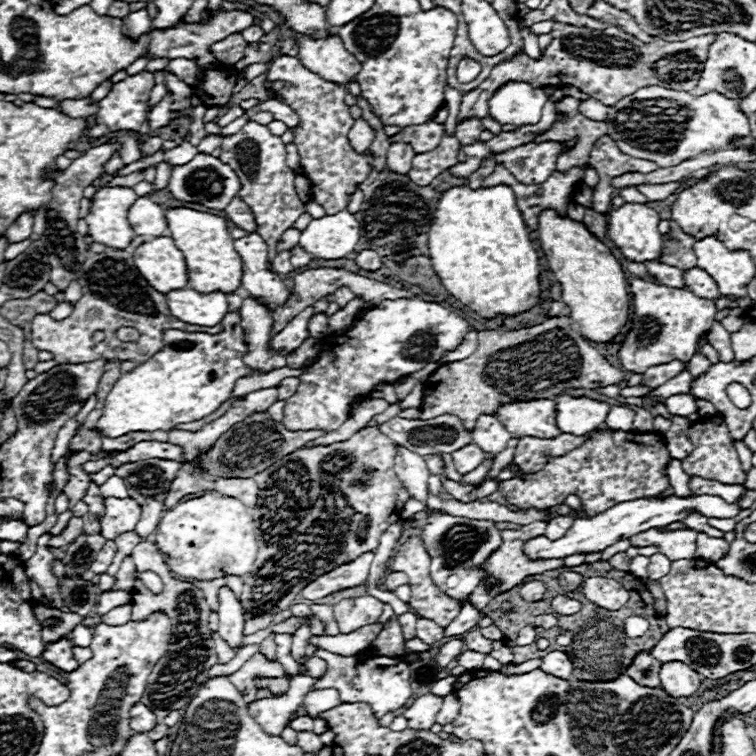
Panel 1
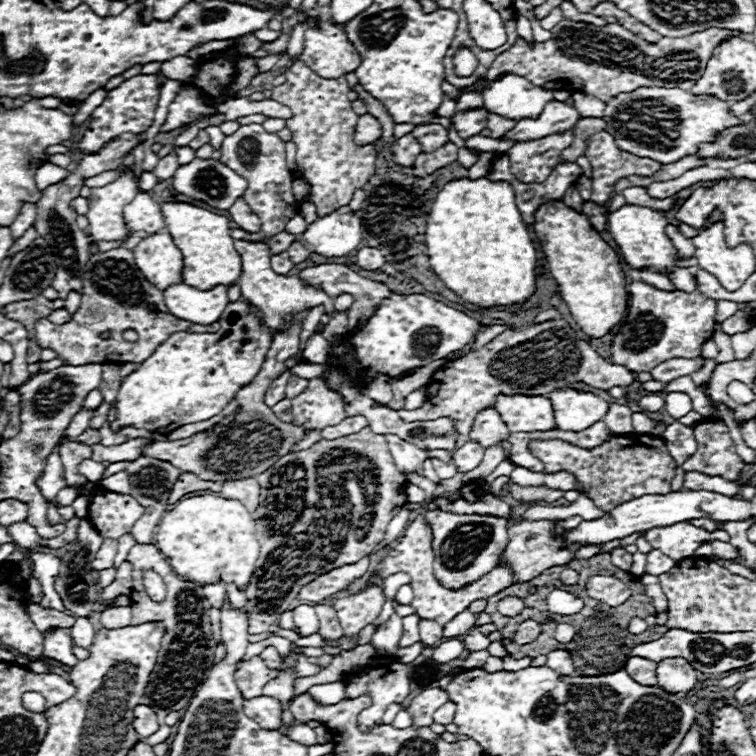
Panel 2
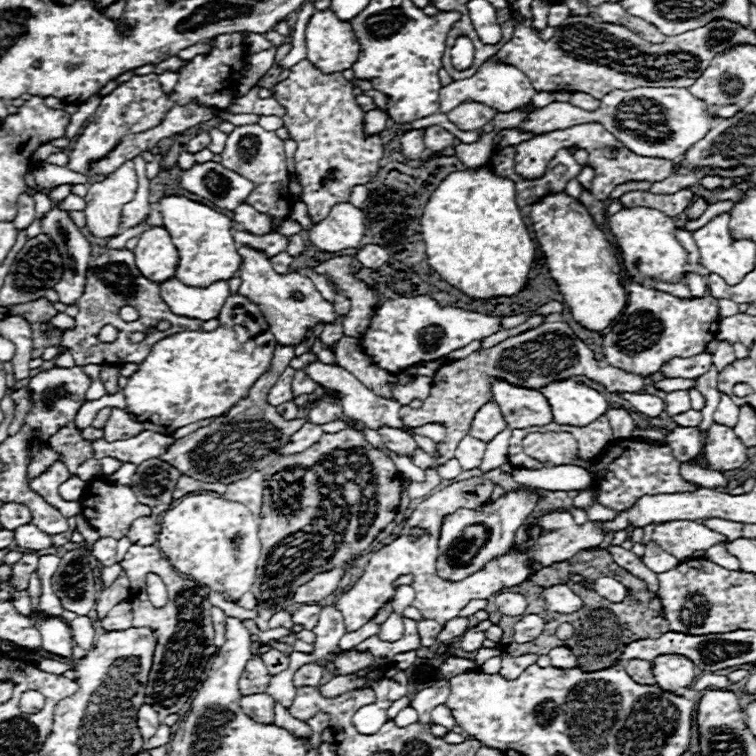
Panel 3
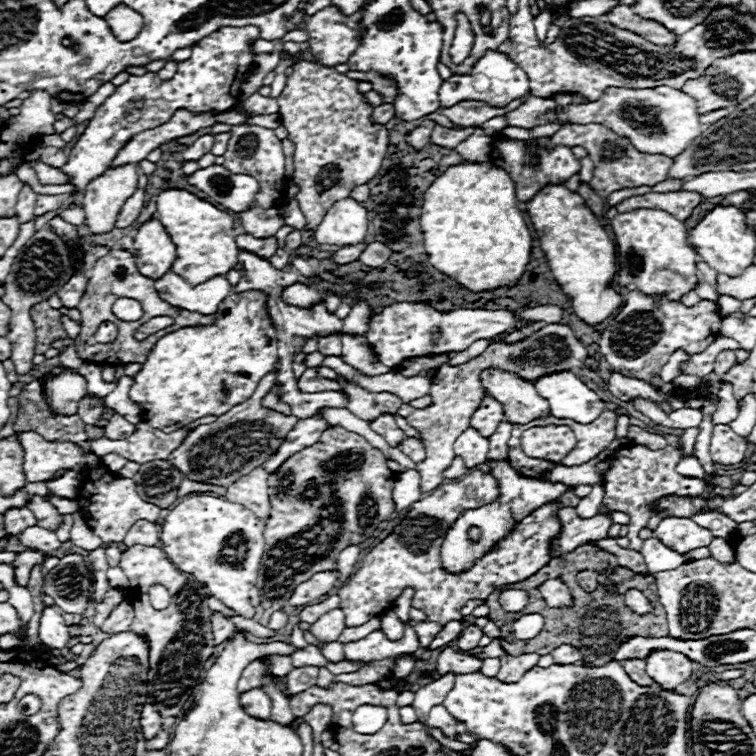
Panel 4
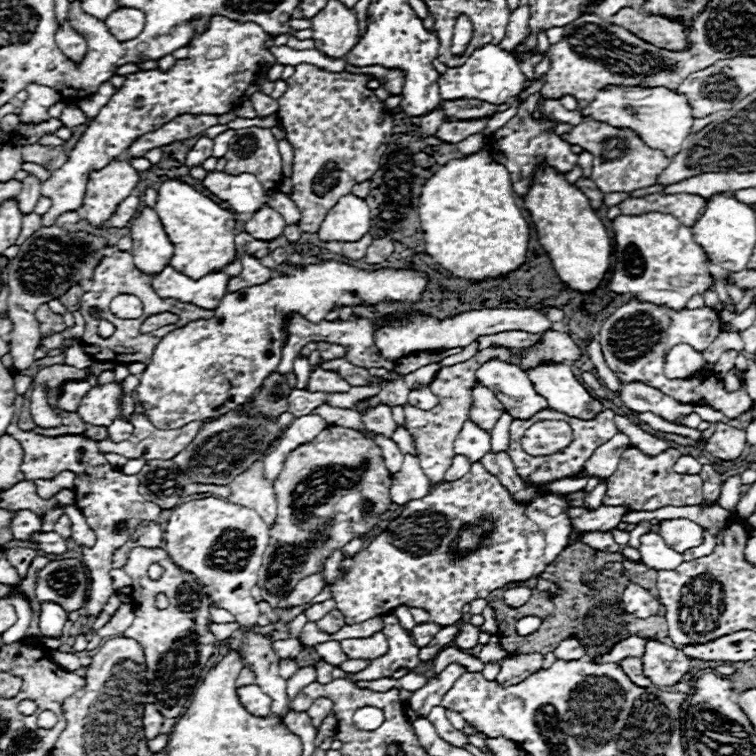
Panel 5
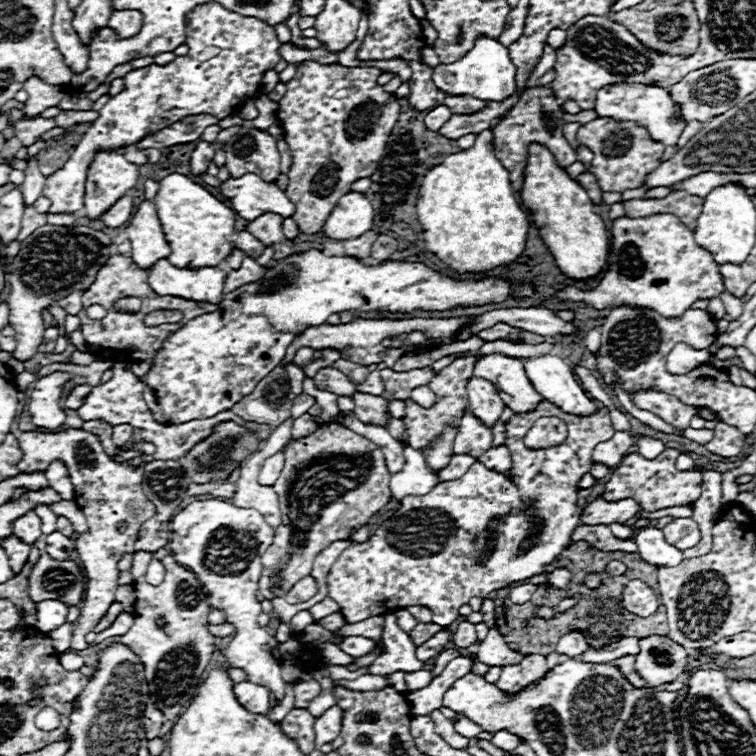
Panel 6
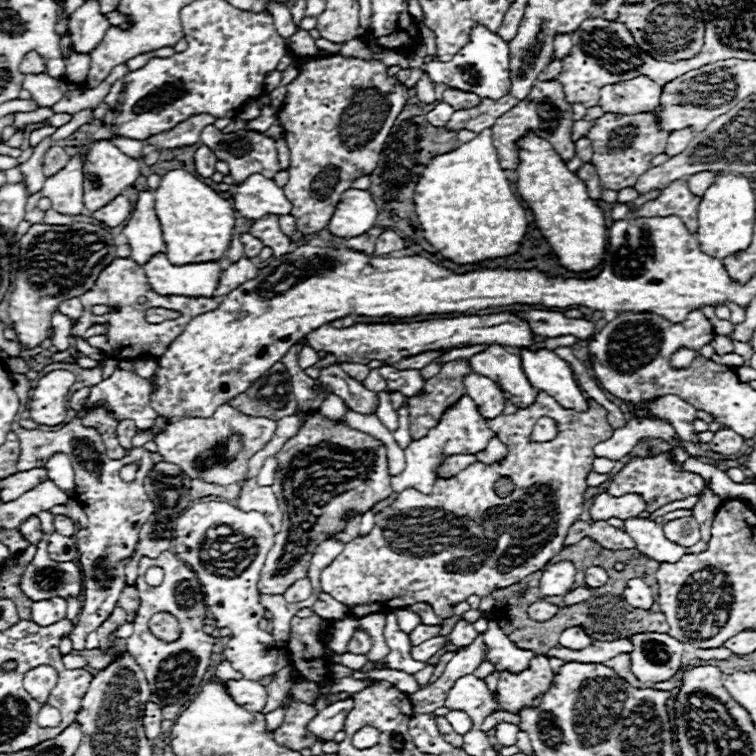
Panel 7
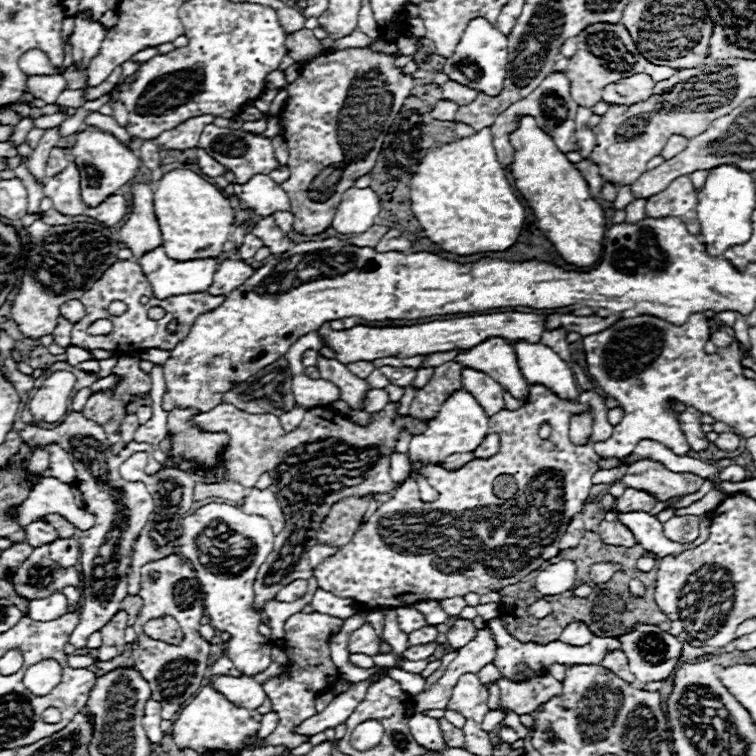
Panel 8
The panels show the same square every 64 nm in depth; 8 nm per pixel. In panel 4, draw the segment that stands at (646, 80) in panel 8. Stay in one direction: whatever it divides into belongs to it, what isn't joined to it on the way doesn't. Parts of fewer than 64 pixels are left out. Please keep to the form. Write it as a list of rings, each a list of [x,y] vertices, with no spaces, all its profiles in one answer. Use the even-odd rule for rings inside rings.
[[[656,86],[656,88],[608,88],[600,100],[586,106],[556,106],[554,124],[588,124],[598,122],[616,132],[622,138],[628,138],[638,152],[646,154],[664,154],[676,158],[682,154],[692,140],[702,134],[698,104],[692,96],[678,88]]]

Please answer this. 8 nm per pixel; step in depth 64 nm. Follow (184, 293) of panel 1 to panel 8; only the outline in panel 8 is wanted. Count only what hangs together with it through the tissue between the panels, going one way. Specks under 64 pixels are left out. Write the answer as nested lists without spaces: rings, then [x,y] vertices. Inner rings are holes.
[[[162,246],[154,252],[148,252],[138,262],[142,264],[142,272],[150,280],[154,296],[160,300],[174,294],[208,292],[214,282],[214,272],[218,268],[216,258],[188,262],[170,260]]]

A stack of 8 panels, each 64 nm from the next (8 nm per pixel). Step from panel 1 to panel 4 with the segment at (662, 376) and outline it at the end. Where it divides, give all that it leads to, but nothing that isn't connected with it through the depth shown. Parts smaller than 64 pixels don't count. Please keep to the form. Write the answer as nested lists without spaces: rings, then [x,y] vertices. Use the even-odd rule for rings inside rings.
[[[716,338],[702,354],[694,354],[688,362],[682,362],[680,368],[682,368],[682,374],[688,374],[688,376],[706,376],[712,372],[712,364],[714,364],[714,358],[718,356],[720,350],[738,350],[738,342],[736,340],[726,340],[726,338]]]

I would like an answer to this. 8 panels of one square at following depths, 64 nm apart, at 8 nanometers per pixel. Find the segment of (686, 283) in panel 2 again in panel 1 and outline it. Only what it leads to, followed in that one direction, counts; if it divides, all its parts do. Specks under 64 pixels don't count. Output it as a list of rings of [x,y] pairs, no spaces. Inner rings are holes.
[[[646,262],[646,270],[650,276],[654,276],[660,284],[670,284],[672,288],[682,288],[684,280],[682,280],[682,270],[668,266],[668,264],[660,264],[660,262]]]

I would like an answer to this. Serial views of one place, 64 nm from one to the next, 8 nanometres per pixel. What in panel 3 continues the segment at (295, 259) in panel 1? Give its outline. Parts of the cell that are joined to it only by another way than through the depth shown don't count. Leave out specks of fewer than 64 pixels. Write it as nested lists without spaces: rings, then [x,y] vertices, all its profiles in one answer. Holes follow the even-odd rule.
[[[296,234],[296,236],[290,236],[290,242],[288,242],[288,248],[286,248],[286,252],[288,252],[292,258],[298,258],[298,256],[300,256],[304,250],[306,250],[306,244],[304,244],[302,236],[300,236],[300,234]]]

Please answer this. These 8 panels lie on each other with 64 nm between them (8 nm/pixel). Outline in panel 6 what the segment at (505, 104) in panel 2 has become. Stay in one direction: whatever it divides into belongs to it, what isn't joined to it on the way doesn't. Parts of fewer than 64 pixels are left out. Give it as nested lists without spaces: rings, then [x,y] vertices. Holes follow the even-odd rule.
[[[482,36],[462,60],[454,64],[440,64],[438,68],[434,68],[434,84],[450,96],[466,94],[478,100],[500,102],[516,92],[516,66],[510,60],[508,48],[504,48],[498,40]]]

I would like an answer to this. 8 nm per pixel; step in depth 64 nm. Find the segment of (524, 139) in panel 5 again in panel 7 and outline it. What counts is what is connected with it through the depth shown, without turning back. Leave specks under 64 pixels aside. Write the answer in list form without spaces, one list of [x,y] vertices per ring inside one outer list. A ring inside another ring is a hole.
[[[546,80],[546,82],[538,82],[530,94],[518,102],[510,112],[502,114],[496,124],[492,126],[494,132],[494,148],[498,150],[498,160],[506,170],[516,170],[518,168],[518,140],[524,138],[528,134],[528,130],[532,130],[536,136],[540,138],[548,138],[550,144],[554,144],[554,150],[560,154],[560,158],[564,162],[568,162],[572,156],[576,156],[574,150],[574,142],[570,140],[570,128],[574,124],[572,118],[572,110],[570,110],[570,102],[566,102],[564,92],[562,92],[562,84],[558,84],[558,80]]]

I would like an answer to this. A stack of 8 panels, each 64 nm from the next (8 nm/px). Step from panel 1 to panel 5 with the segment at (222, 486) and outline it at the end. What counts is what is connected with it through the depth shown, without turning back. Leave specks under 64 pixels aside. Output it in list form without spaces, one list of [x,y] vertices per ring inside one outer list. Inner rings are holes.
[[[262,462],[250,466],[246,472],[236,476],[228,486],[230,486],[230,496],[228,496],[230,502],[254,508],[262,516],[262,520],[266,520],[266,524],[274,524],[276,498],[272,482],[264,478]]]

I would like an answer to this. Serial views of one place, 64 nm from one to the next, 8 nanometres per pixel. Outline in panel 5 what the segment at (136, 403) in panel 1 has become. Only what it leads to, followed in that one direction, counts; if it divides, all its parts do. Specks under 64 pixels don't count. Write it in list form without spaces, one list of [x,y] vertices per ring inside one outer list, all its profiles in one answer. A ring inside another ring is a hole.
[[[320,262],[320,264],[308,264],[304,268],[296,268],[294,276],[284,276],[282,270],[278,270],[278,276],[270,280],[268,284],[242,288],[238,292],[230,292],[224,296],[222,304],[218,304],[214,318],[210,320],[196,320],[190,322],[170,334],[166,334],[158,346],[154,348],[154,354],[150,356],[146,370],[140,374],[140,384],[136,386],[138,400],[144,406],[144,414],[148,420],[162,430],[180,428],[194,420],[204,418],[218,418],[226,414],[228,410],[234,410],[236,406],[244,404],[264,382],[266,376],[270,376],[278,362],[280,362],[280,350],[282,350],[282,334],[284,334],[284,320],[286,312],[298,312],[314,322],[322,320],[330,308],[336,306],[350,306],[350,304],[378,304],[384,300],[394,302],[414,302],[420,298],[424,286],[428,280],[416,272],[416,270],[376,270],[376,272],[364,272],[358,268],[352,268],[344,262]]]

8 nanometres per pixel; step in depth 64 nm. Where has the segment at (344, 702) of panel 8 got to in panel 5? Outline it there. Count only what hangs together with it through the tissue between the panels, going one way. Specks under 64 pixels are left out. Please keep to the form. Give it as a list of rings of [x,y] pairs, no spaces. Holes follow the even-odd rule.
[[[330,714],[324,722],[322,722],[322,726],[320,726],[320,730],[318,730],[318,736],[316,736],[316,746],[320,746],[322,744],[322,740],[326,738],[326,736],[336,736],[336,726],[338,726],[338,722],[334,720],[334,714]]]

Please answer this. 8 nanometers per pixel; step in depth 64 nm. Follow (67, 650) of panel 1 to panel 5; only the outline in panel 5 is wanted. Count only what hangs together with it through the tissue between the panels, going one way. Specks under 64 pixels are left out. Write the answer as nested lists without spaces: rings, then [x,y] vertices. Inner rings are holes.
[[[44,602],[40,608],[40,634],[44,638],[60,638],[66,620],[68,620],[68,614],[64,612],[62,606]]]

